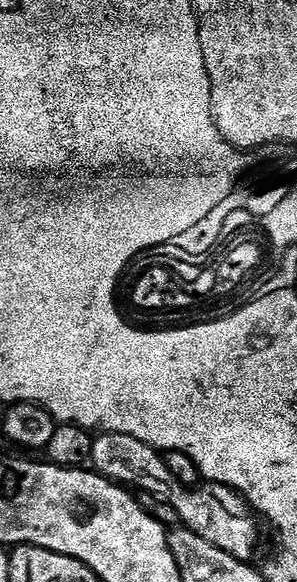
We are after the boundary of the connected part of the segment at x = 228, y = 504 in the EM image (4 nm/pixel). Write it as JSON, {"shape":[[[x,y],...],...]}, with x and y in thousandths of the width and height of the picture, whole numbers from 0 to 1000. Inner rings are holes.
{"shape":[[[327,744],[310,756],[310,792],[303,801],[320,813],[343,814],[354,821],[394,832],[428,832],[434,837],[458,835],[461,844],[488,842],[566,861],[596,875],[603,895],[630,909],[650,911],[700,938],[727,938],[747,948],[785,952],[815,967],[835,969],[852,964],[845,959],[862,952],[862,897],[869,899],[869,890],[832,859],[795,842],[781,842],[771,835],[751,835],[734,828],[687,828],[653,837],[616,835],[572,811],[572,804],[559,804],[542,775],[525,773],[515,766],[478,763],[471,753],[455,753],[434,746]]]}

